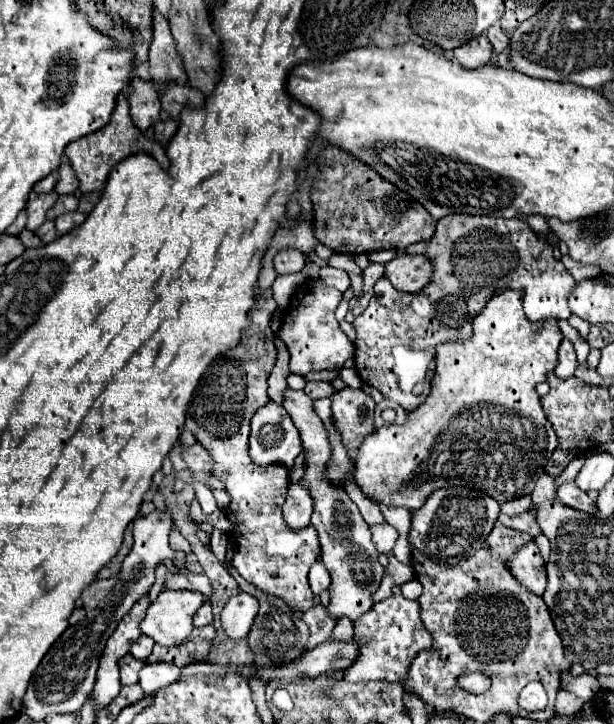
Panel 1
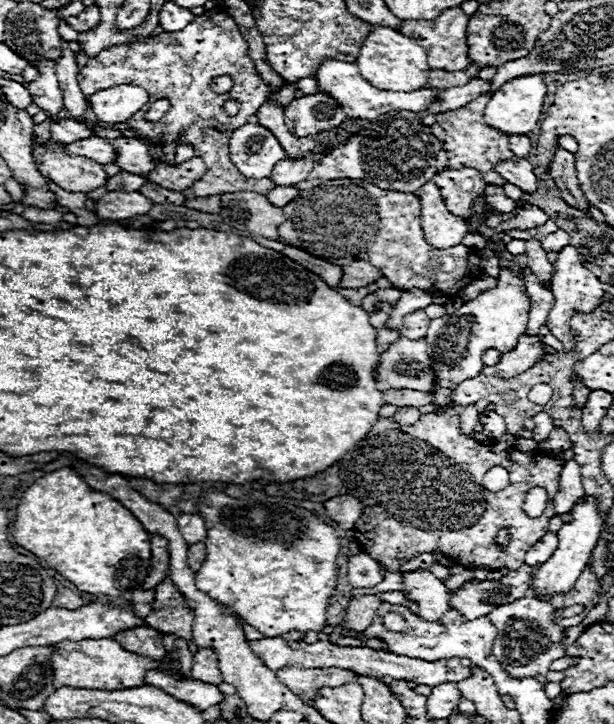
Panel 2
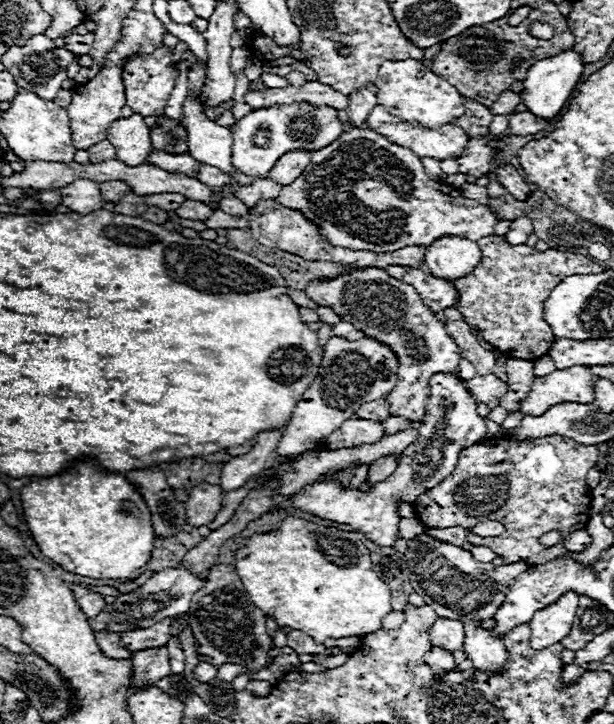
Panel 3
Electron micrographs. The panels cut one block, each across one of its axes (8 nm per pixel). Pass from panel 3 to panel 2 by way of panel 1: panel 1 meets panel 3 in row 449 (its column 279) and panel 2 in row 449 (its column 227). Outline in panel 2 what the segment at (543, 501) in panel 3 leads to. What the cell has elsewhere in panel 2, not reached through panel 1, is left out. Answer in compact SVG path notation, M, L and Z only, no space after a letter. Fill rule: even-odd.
M454 408L438 410L432 414L424 414L416 424L406 426L404 430L396 430L392 426L400 426L392 418L380 418L368 436L348 454L344 454L332 468L318 476L302 478L296 482L286 482L278 484L272 488L268 486L268 494L272 496L282 496L282 498L296 498L296 500L310 500L310 502L320 502L324 504L328 498L340 496L340 494L350 494L358 498L364 504L364 512L360 520L354 526L354 538L360 544L360 550L370 554L380 566L384 566L390 572L400 572L400 562L398 554L404 558L412 560L418 554L424 552L436 552L440 550L442 554L448 554L450 560L456 564L468 566L470 570L476 570L480 566L488 570L498 570L498 568L508 568L516 570L524 564L526 552L548 532L548 520L554 516L552 510L552 496L558 490L560 482L560 470L564 460L558 460L554 456L542 454L542 452L518 452L516 456L506 450L500 454L494 454L492 448L482 446L470 436L462 436L458 430L460 418ZM492 466L502 466L510 474L510 484L500 490L500 492L490 492L482 486L482 478L488 468ZM532 488L544 488L548 492L548 502L546 502L546 512L540 518L530 518L524 514L524 496ZM508 528L510 542L506 548L500 548L494 544L496 532Z

